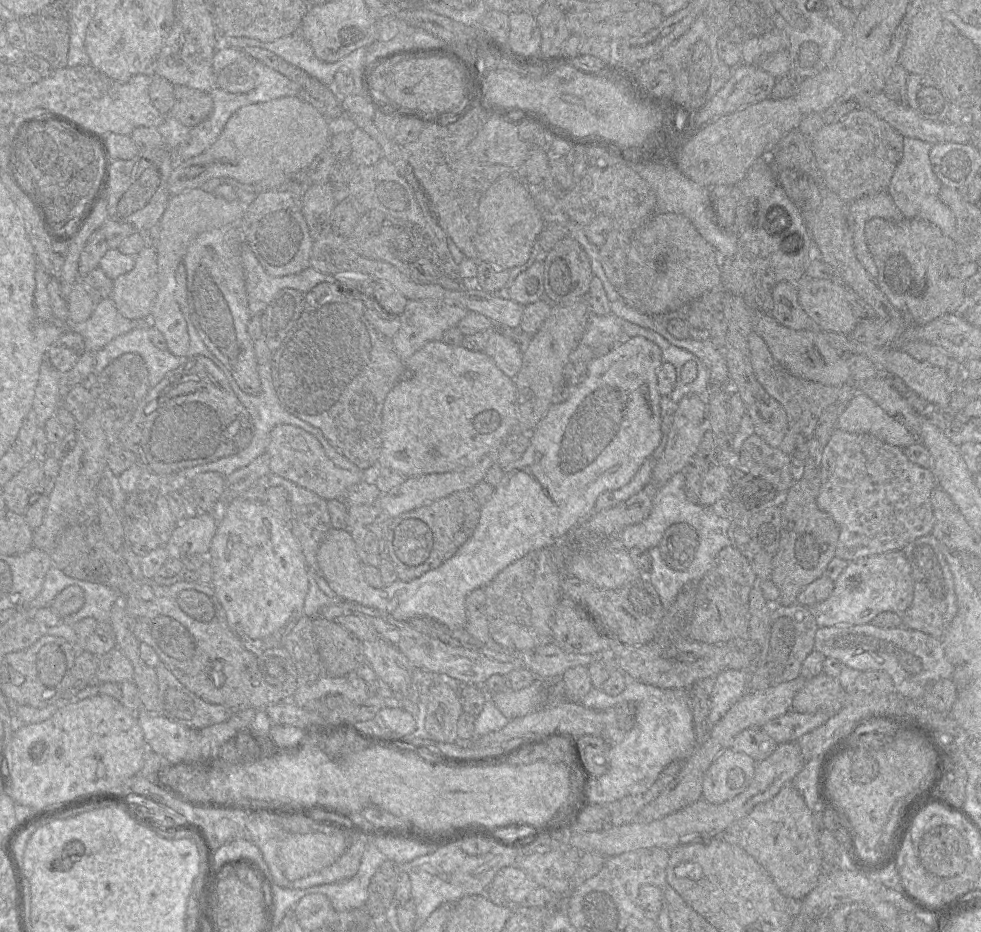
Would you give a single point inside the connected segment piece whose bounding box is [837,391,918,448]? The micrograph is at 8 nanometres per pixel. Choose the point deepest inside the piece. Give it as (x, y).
(863, 415)

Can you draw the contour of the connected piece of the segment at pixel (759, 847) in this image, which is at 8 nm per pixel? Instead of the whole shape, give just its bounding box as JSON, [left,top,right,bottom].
[739,784,822,902]

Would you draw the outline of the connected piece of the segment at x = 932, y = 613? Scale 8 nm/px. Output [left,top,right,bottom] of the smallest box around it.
[902,533,957,638]

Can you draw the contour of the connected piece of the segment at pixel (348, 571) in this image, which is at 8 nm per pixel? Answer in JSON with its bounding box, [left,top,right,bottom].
[317,336,664,629]

